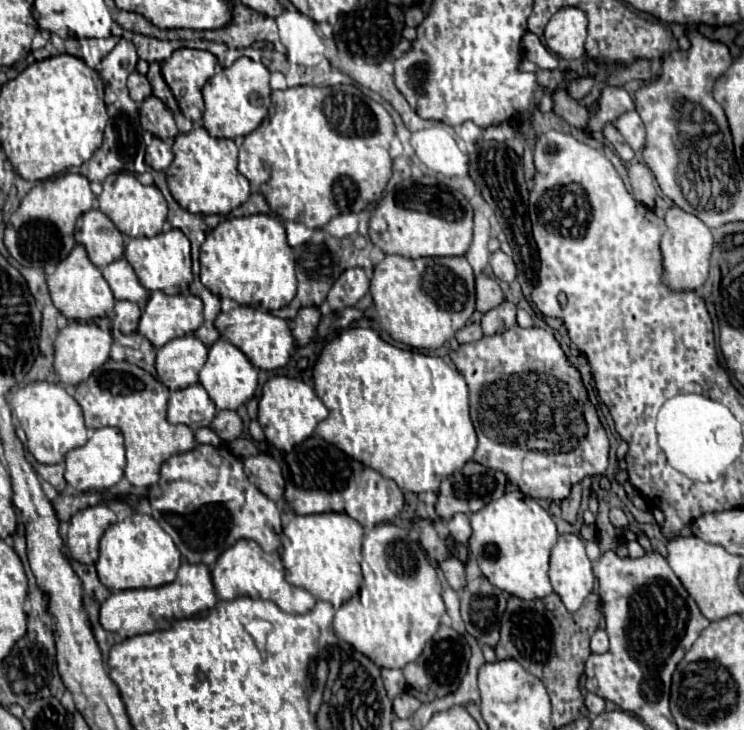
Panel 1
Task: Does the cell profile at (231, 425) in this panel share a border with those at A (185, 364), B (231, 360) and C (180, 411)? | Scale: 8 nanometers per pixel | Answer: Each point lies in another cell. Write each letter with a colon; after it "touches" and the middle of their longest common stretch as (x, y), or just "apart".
A: apart
B: touches (227, 409)
C: touches (213, 418)

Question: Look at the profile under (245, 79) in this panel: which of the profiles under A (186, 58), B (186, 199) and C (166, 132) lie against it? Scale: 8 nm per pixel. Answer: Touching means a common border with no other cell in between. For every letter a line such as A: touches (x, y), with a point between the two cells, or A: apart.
A: touches (202, 95)
B: touches (215, 136)
C: apart

